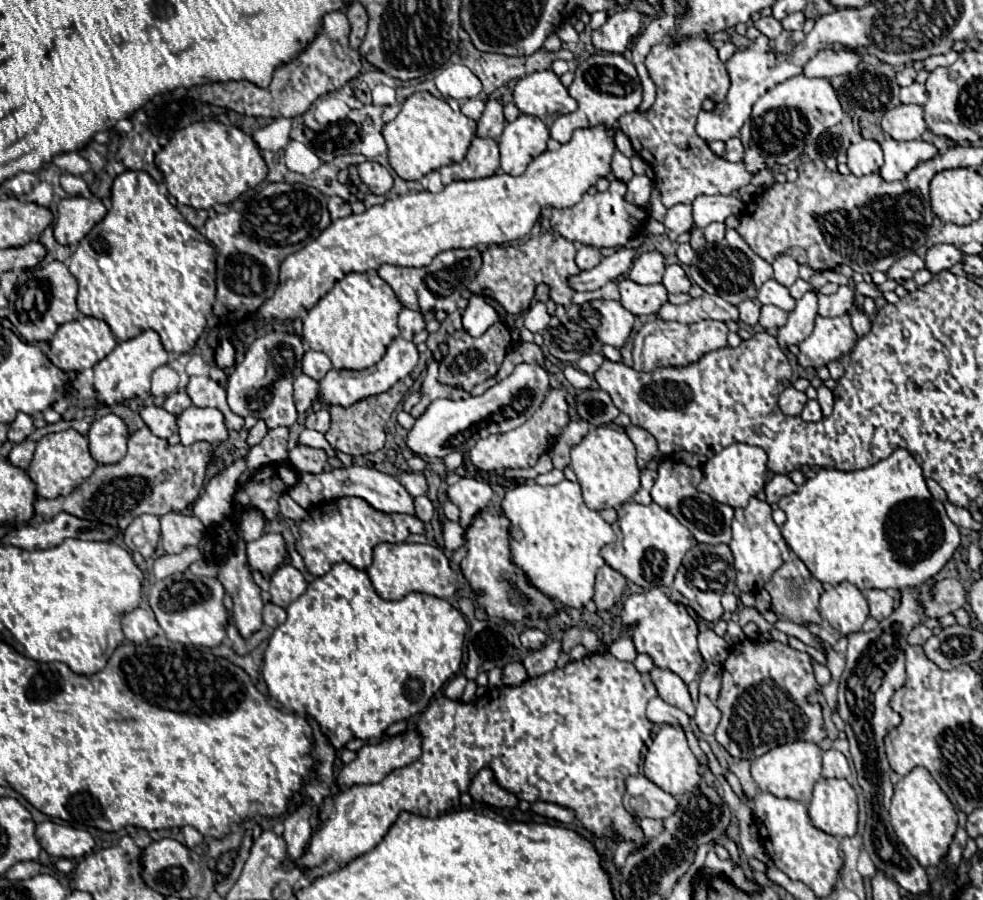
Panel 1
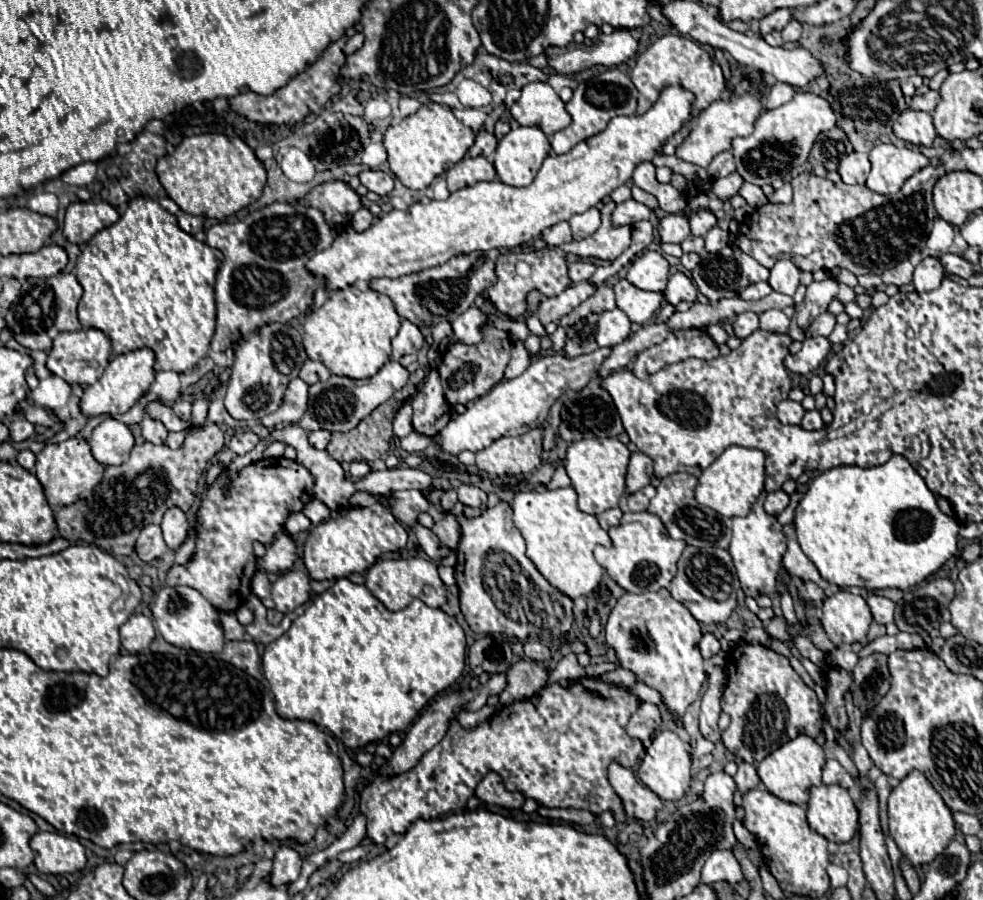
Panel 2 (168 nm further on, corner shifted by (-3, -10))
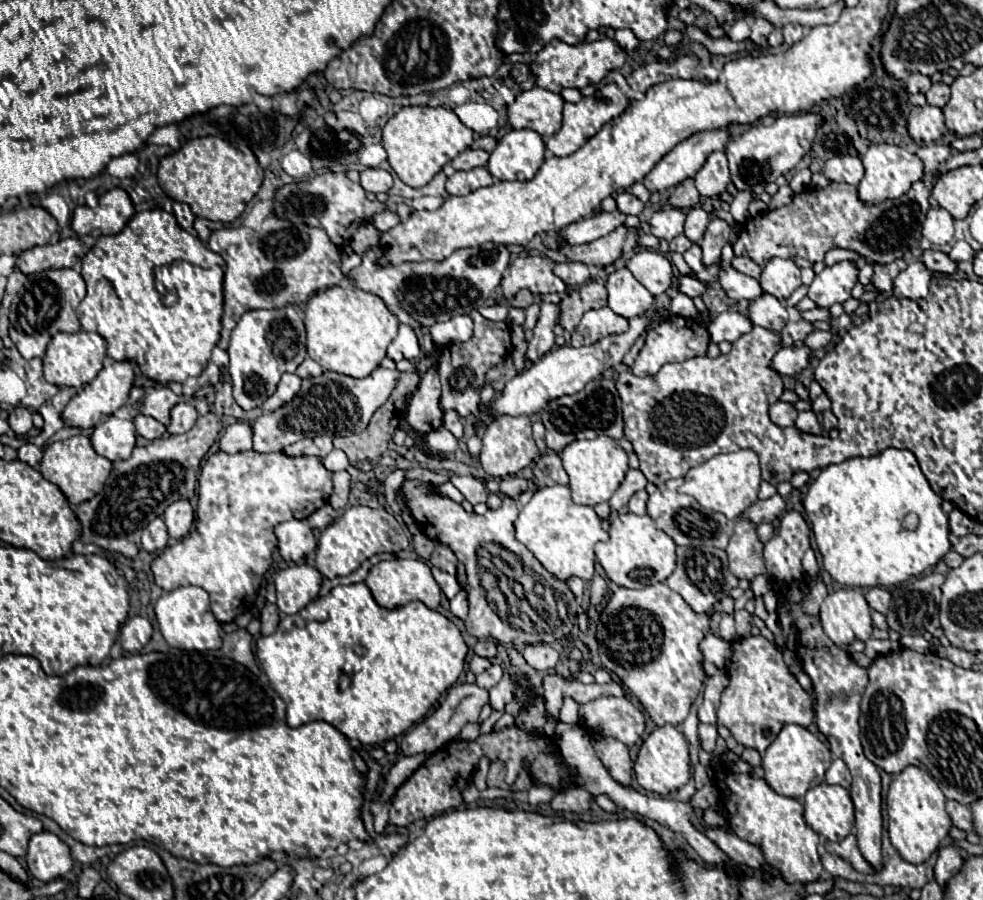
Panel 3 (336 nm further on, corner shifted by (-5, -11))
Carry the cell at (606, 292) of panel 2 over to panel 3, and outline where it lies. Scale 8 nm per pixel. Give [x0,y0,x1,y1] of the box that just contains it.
[560,281,606,331]

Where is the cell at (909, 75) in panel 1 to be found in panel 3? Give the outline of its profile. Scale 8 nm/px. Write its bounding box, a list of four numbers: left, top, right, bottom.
[906,73,932,94]

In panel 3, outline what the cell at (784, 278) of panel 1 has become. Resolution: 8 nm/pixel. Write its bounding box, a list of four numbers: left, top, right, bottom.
[758,257,802,303]

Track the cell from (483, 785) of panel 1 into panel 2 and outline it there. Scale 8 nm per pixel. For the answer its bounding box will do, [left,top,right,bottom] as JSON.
[476,772,524,810]

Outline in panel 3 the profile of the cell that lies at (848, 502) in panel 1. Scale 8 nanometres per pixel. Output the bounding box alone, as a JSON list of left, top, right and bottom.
[804,447,950,587]

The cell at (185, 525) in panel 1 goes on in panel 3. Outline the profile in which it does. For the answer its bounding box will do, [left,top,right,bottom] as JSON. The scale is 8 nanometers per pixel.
[164,499,194,539]

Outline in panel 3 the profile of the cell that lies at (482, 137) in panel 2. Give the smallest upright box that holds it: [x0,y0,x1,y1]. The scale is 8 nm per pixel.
[454,149,488,171]

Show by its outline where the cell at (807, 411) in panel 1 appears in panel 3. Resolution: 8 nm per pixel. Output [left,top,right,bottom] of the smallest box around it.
[796,411,822,435]

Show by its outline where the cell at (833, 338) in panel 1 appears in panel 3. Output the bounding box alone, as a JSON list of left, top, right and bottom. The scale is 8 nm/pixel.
[770,345,810,377]

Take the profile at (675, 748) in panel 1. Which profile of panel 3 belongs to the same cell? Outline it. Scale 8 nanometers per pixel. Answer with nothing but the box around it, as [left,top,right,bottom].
[634,725,690,795]

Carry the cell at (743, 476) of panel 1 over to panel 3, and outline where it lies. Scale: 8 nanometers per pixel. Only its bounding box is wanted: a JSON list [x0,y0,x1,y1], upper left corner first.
[680,449,760,519]

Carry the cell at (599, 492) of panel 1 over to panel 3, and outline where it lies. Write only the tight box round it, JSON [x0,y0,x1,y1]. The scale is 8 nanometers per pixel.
[560,437,628,505]

